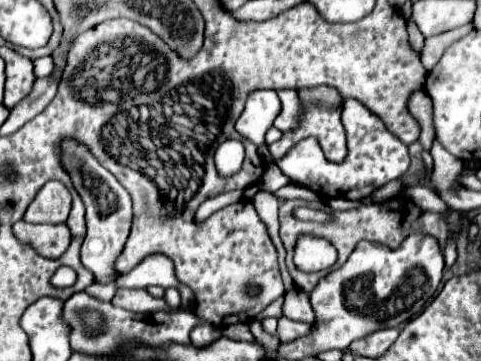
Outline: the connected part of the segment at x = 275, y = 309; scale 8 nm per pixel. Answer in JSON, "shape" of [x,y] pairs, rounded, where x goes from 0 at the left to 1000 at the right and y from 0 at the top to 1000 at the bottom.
{"shape":[[[582,820],[578,831],[570,831],[557,853],[549,853],[528,886],[536,886],[536,892],[545,892],[549,881],[557,881],[557,875],[570,875],[570,881],[582,881],[586,875],[586,837],[590,837],[590,820]]]}

